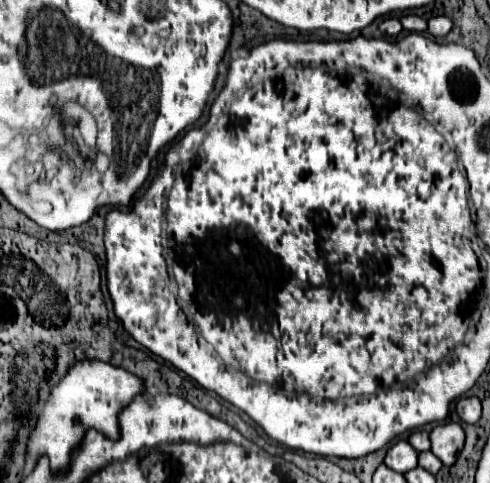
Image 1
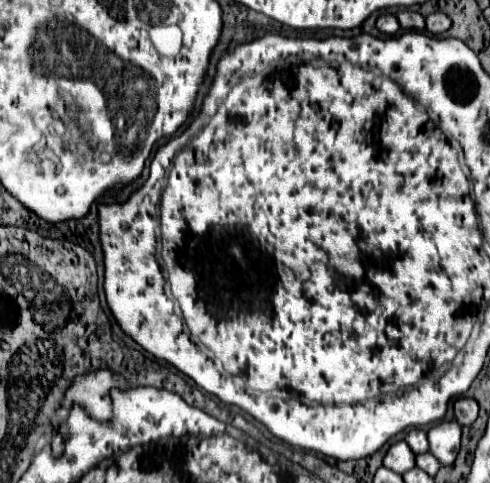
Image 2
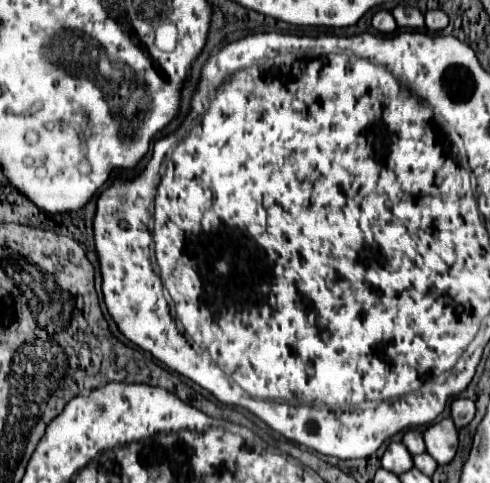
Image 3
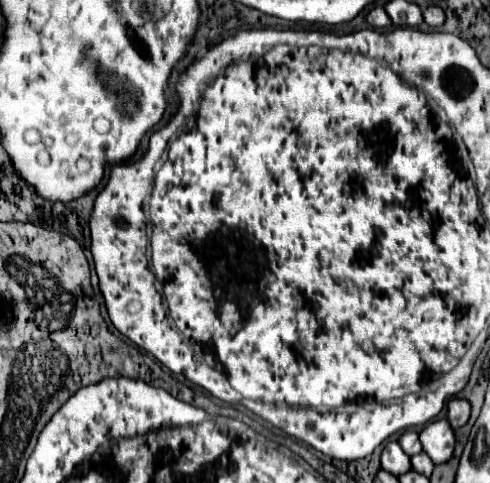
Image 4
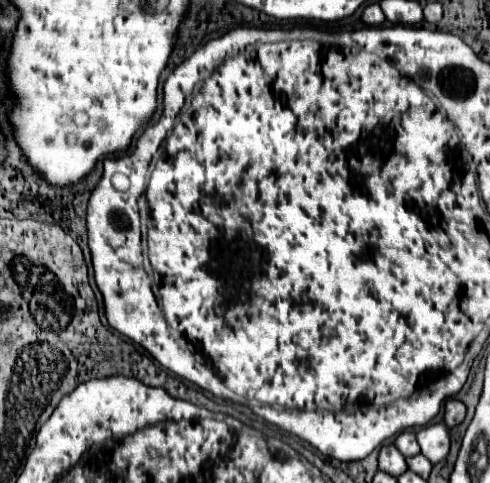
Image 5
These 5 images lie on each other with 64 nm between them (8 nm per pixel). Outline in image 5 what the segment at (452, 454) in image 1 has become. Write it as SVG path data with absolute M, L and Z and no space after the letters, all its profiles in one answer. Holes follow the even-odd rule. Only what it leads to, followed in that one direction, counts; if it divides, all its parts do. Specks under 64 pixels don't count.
M444 422L424 426L418 434L418 444L422 448L422 454L432 460L432 464L444 460L450 452L450 432Z

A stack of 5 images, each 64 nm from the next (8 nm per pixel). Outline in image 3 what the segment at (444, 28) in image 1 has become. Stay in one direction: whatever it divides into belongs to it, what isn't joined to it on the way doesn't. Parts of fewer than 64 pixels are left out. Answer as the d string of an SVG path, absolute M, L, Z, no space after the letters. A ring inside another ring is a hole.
M432 10L432 12L426 12L424 14L426 18L426 28L432 30L432 32L438 32L438 30L444 30L448 26L448 16L442 12L442 10Z

